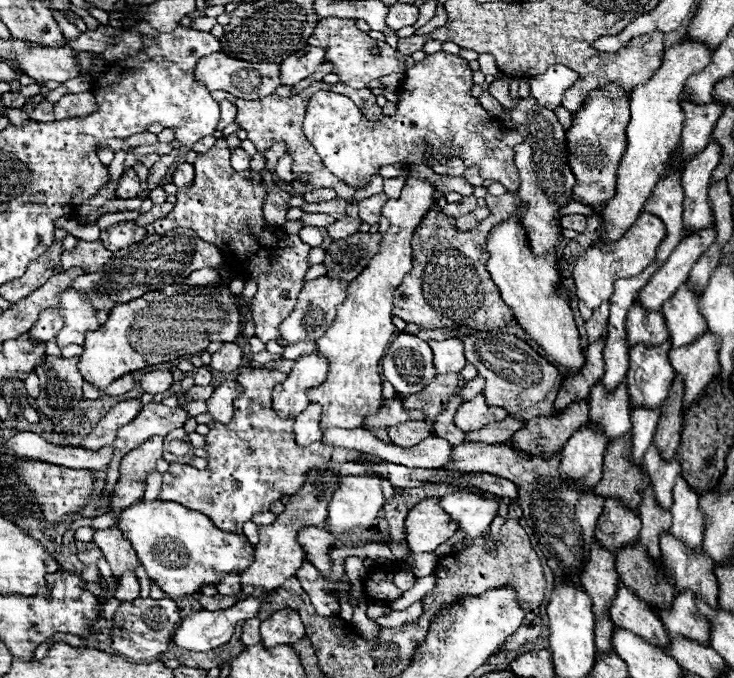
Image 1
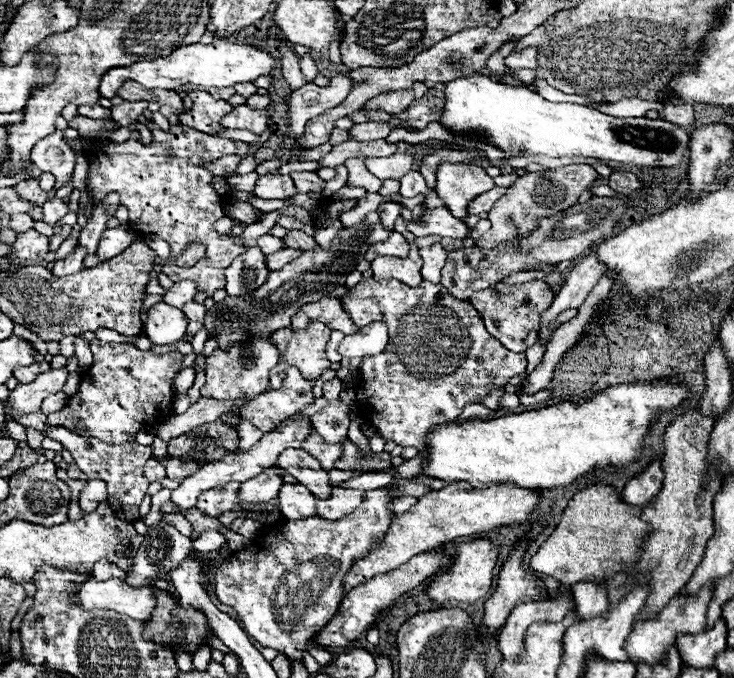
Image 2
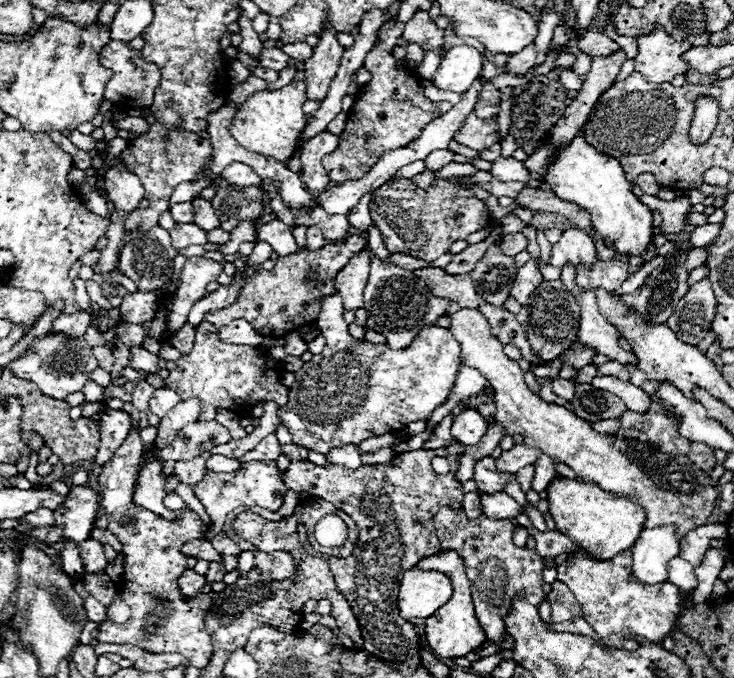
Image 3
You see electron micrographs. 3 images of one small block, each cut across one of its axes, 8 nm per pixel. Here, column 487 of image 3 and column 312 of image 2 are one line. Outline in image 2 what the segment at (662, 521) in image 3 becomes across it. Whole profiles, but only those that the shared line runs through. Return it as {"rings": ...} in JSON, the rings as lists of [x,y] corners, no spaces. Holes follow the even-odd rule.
{"rings":[[[310,322],[304,330],[280,328],[272,334],[272,344],[280,350],[280,362],[270,370],[270,388],[280,388],[284,380],[284,366],[296,366],[306,380],[320,378],[330,368],[324,354],[330,328],[322,322]]]}

